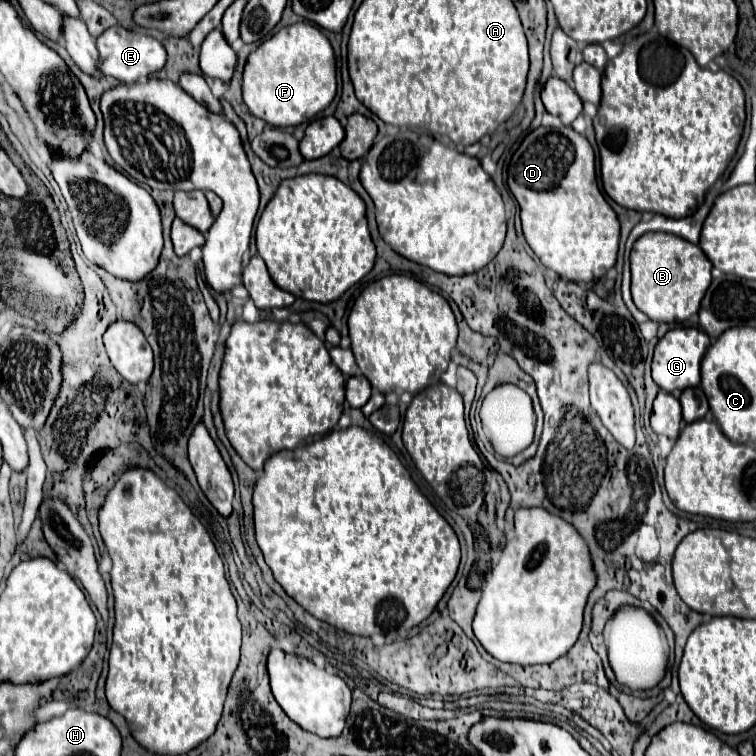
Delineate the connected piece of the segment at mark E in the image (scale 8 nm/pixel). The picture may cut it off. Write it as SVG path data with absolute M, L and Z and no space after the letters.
M122 26L108 28L98 40L96 40L98 52L100 52L100 70L106 76L114 76L120 82L132 84L138 80L146 80L150 74L158 72L166 64L166 50L164 44L148 34L140 34L134 30L126 30Z

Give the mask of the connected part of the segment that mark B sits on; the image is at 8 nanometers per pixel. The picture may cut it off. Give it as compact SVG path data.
M648 232L636 240L632 254L630 254L630 270L632 270L632 298L634 304L656 322L684 322L692 314L698 312L700 300L704 298L710 282L712 282L712 262L706 258L700 246L694 246L692 242L678 238L674 234L662 234L662 232Z

